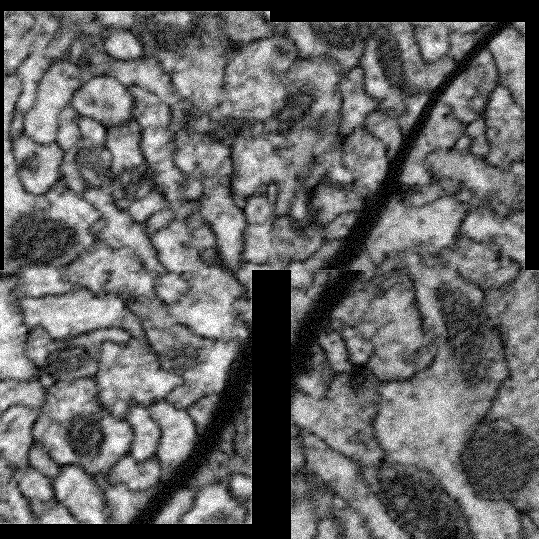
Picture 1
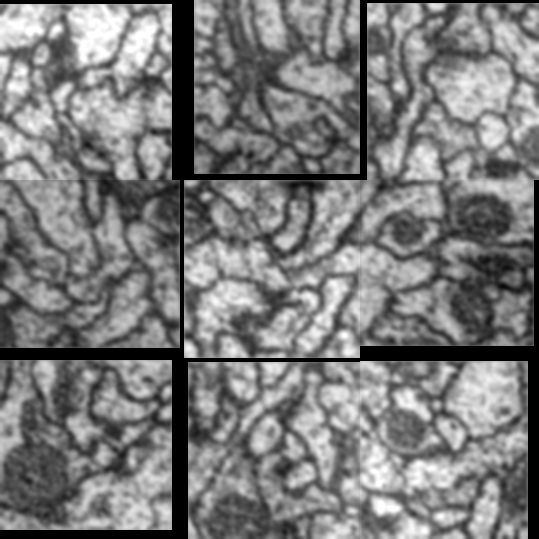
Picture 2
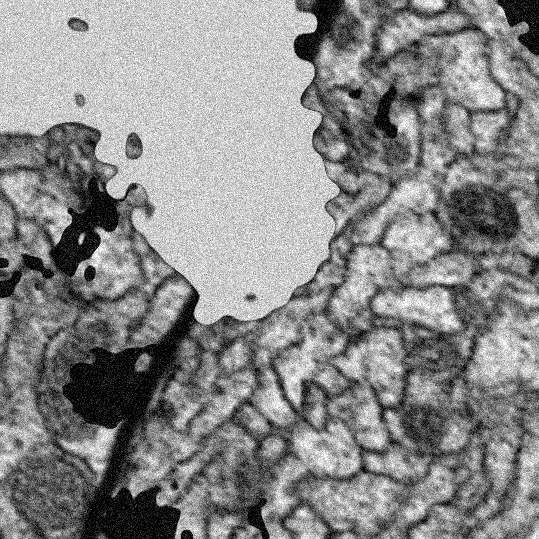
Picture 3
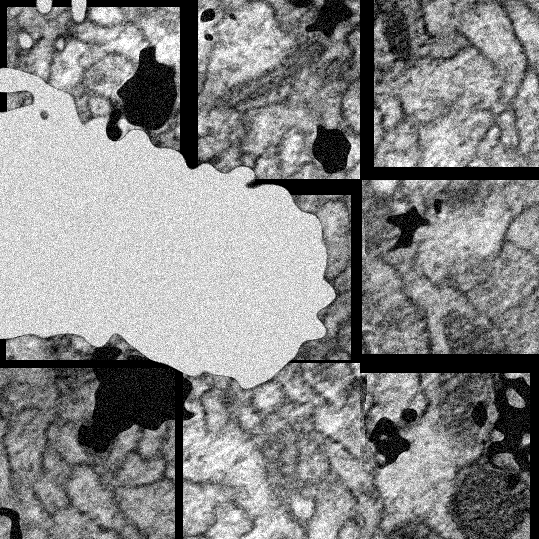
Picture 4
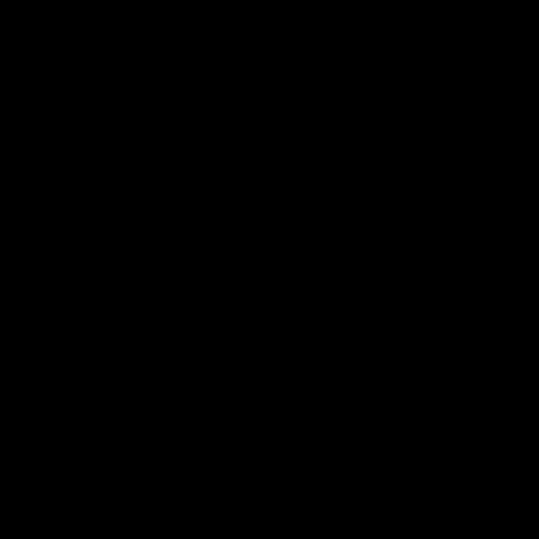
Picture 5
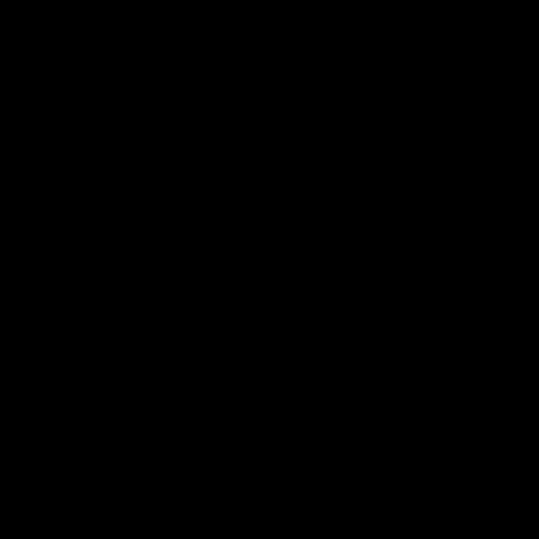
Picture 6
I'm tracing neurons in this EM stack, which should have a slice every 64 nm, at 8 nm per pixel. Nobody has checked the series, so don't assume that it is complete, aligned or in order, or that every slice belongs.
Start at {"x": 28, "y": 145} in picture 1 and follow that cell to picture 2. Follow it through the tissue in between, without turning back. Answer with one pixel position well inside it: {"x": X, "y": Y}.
{"x": 492, "y": 131}

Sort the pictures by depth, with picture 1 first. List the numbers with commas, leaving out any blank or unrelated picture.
1, 4, 3, 2

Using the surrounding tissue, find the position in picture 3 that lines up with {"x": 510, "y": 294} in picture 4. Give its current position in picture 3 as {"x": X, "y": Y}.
{"x": 42, "y": 303}

